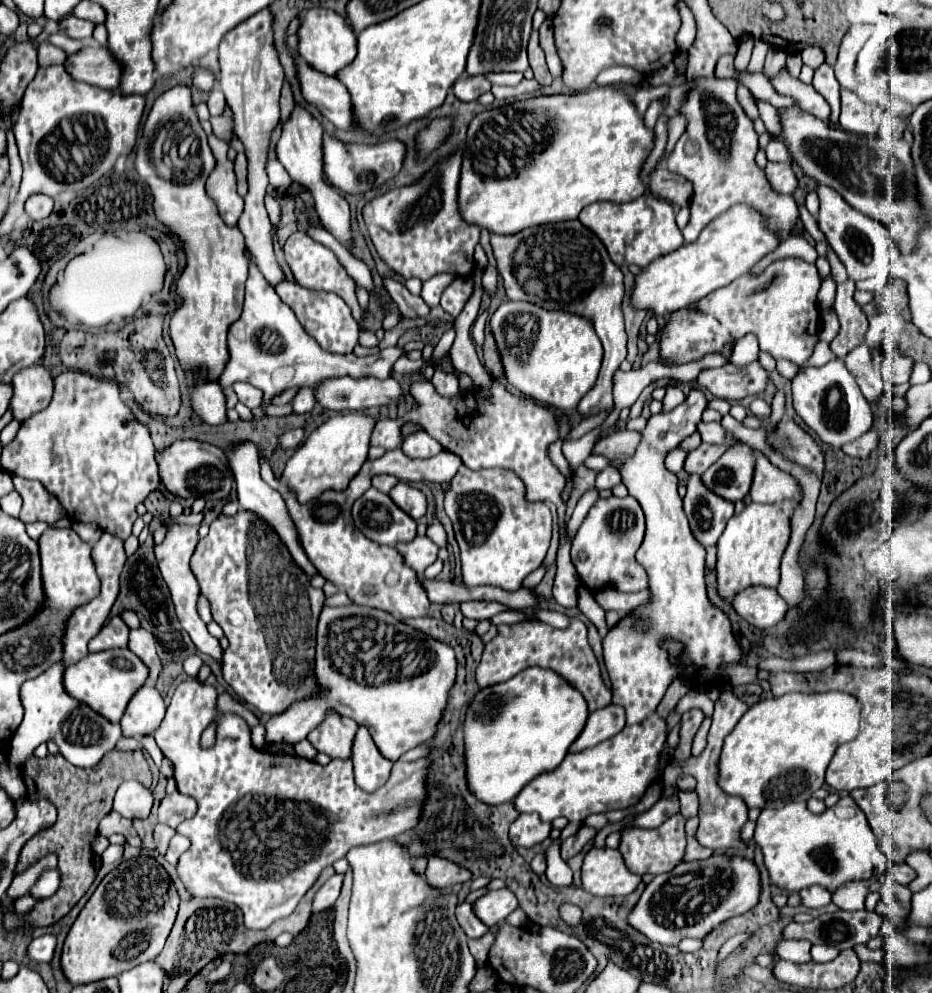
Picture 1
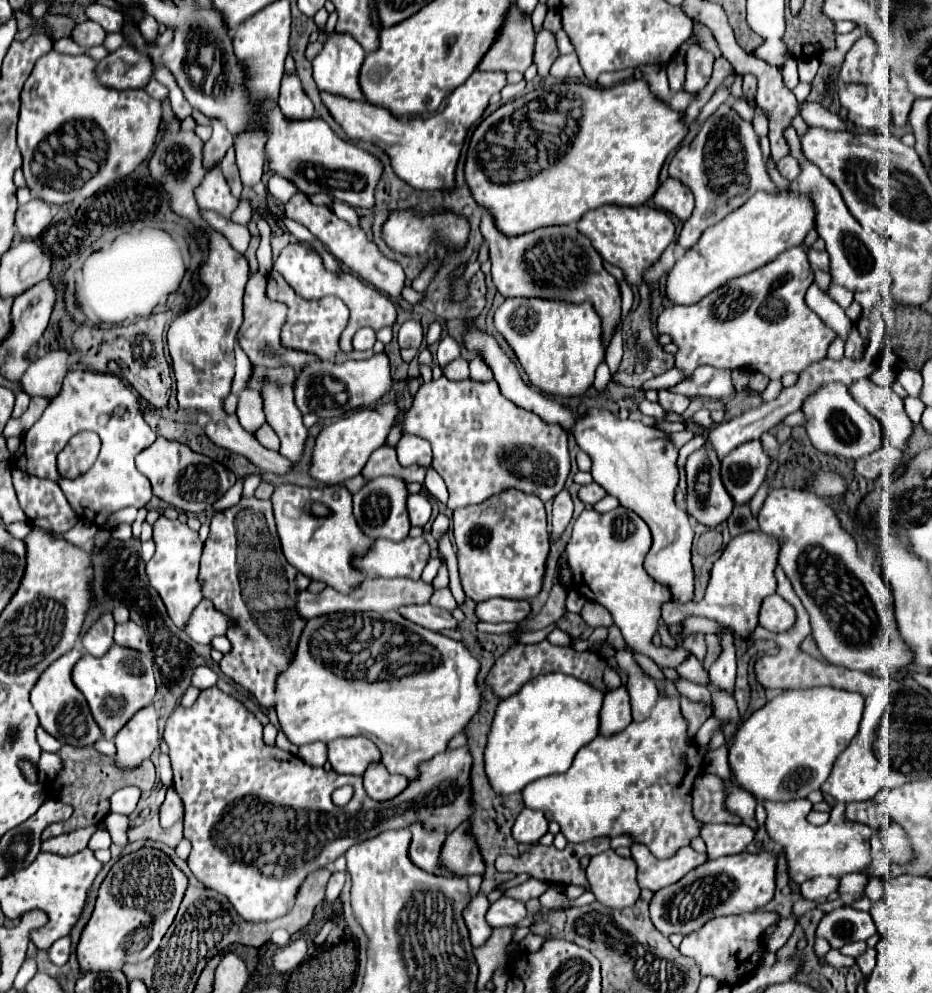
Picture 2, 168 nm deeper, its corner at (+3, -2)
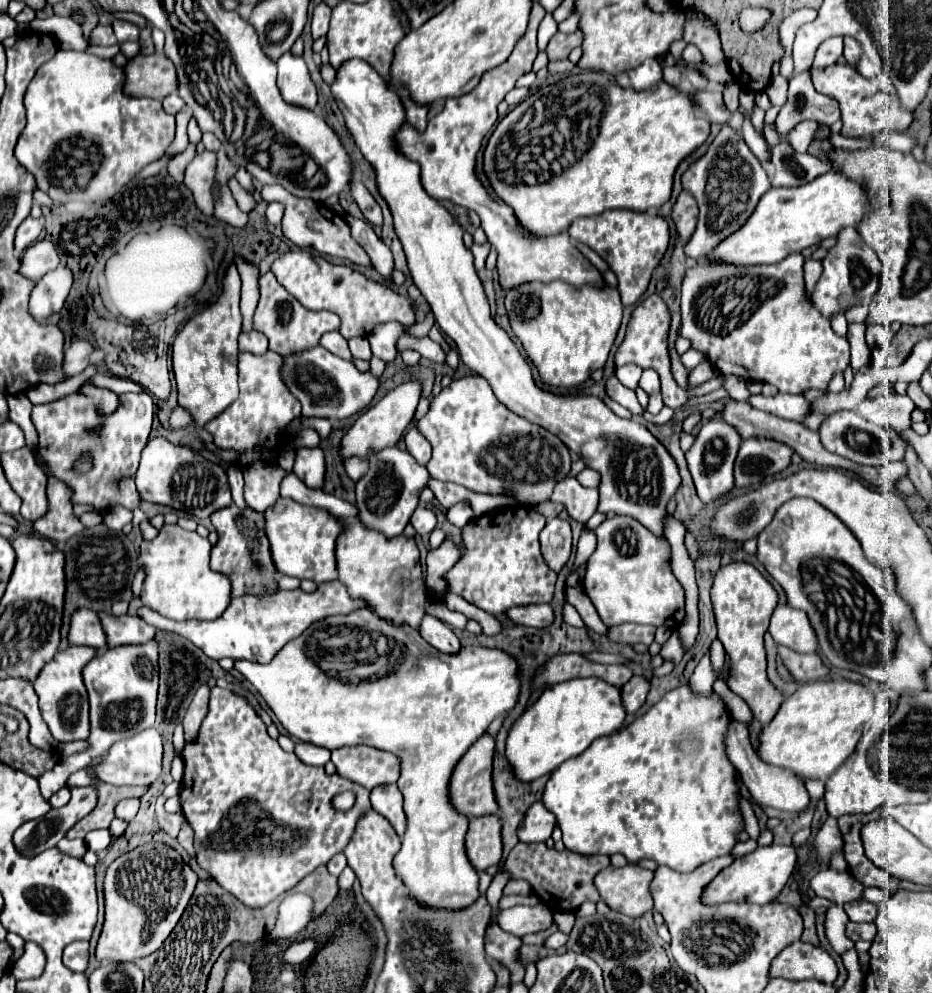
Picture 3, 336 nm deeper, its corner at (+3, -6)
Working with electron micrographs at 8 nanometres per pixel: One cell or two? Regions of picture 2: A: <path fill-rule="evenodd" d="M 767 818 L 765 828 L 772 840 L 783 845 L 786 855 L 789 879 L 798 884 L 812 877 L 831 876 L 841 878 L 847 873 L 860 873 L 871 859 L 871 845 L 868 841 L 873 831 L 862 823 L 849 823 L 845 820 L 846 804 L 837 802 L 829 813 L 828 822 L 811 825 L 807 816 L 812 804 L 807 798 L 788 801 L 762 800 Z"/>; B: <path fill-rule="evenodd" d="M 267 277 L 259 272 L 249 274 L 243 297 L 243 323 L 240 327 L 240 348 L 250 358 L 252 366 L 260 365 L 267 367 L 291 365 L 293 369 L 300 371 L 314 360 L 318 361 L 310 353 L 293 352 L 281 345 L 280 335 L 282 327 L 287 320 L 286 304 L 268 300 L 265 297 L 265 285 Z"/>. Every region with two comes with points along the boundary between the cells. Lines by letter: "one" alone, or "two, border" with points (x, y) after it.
A: one
B: one

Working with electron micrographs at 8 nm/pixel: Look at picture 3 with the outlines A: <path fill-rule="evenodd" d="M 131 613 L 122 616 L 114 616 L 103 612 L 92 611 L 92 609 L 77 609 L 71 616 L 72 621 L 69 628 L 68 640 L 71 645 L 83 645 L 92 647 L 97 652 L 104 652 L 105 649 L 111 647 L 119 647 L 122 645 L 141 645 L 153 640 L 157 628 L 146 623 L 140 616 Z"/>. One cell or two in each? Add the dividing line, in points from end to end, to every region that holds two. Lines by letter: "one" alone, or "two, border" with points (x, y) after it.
A: two, border (99, 612), (99, 619), (108, 647)

